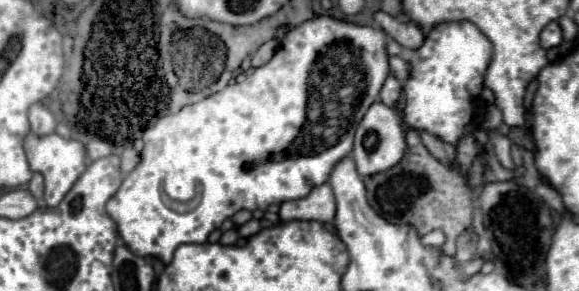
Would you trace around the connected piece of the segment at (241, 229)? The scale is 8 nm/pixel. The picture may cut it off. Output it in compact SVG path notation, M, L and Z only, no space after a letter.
M251 219L251 221L243 223L243 225L239 225L239 227L237 227L237 233L239 233L241 237L251 237L251 235L255 235L259 229L261 229L261 223L259 223L257 219Z

